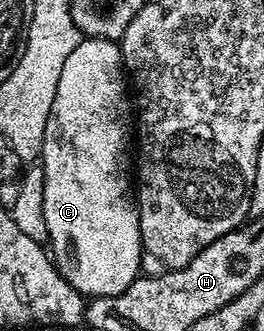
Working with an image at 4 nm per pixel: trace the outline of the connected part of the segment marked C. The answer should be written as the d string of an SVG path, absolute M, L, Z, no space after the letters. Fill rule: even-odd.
M81 37L78 48L70 52L62 67L62 76L58 76L58 92L50 108L50 120L46 120L40 158L44 167L42 212L50 254L60 275L89 299L118 296L126 292L141 273L140 211L133 195L132 198L128 195L128 189L134 186L130 166L128 170L128 129L134 126L134 110L128 107L128 90L119 41Z

